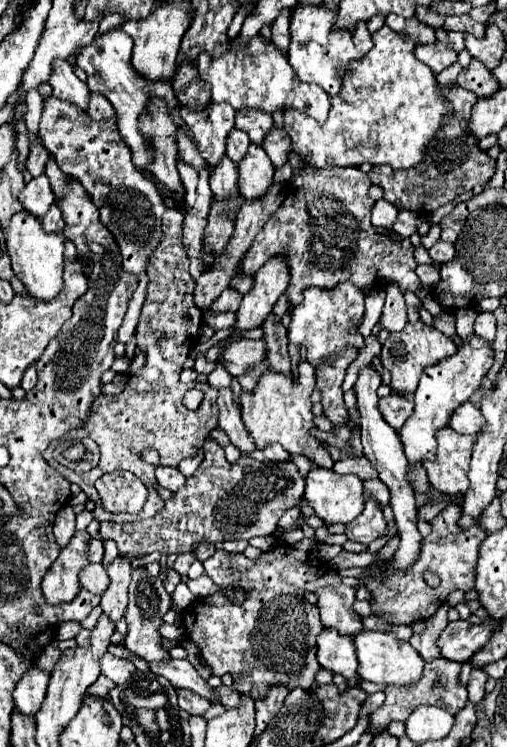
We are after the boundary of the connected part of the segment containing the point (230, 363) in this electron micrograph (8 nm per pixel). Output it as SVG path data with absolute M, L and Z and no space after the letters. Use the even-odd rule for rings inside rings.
M240 339L240 343L232 343L224 351L224 365L234 377L242 377L252 371L254 365L266 359L268 345L264 339Z

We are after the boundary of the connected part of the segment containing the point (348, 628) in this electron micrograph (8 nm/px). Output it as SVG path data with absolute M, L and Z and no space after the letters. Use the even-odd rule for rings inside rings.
M348 585L322 587L316 591L318 609L324 627L334 627L340 635L354 639L364 631L360 615L354 611L352 603L356 601L356 589Z

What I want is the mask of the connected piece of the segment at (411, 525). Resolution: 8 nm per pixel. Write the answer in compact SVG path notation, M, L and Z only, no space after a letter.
M368 365L366 369L360 371L356 383L354 383L354 391L356 391L356 397L358 397L358 409L360 409L360 441L362 441L362 447L364 447L364 455L366 459L374 465L374 469L378 471L378 477L388 485L390 489L390 507L394 511L394 517L396 517L396 527L398 527L398 535L400 535L400 545L392 557L392 567L388 569L388 575L390 573L396 573L396 571L408 571L416 559L420 557L420 549L422 549L422 535L416 527L418 523L418 507L416 507L416 497L414 497L414 487L412 483L408 481L408 459L404 455L404 449L402 449L402 443L398 439L398 431L392 429L380 409L378 409L378 387L380 387L382 379L380 375L372 369L372 365Z

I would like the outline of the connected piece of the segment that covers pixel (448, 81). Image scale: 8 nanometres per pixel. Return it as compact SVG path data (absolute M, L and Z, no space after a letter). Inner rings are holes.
M454 63L454 67L448 67L448 71L442 71L440 75L436 75L436 79L438 79L440 85L444 85L444 87L452 87L452 85L456 83L456 77L458 77L460 71L462 71L460 63Z

